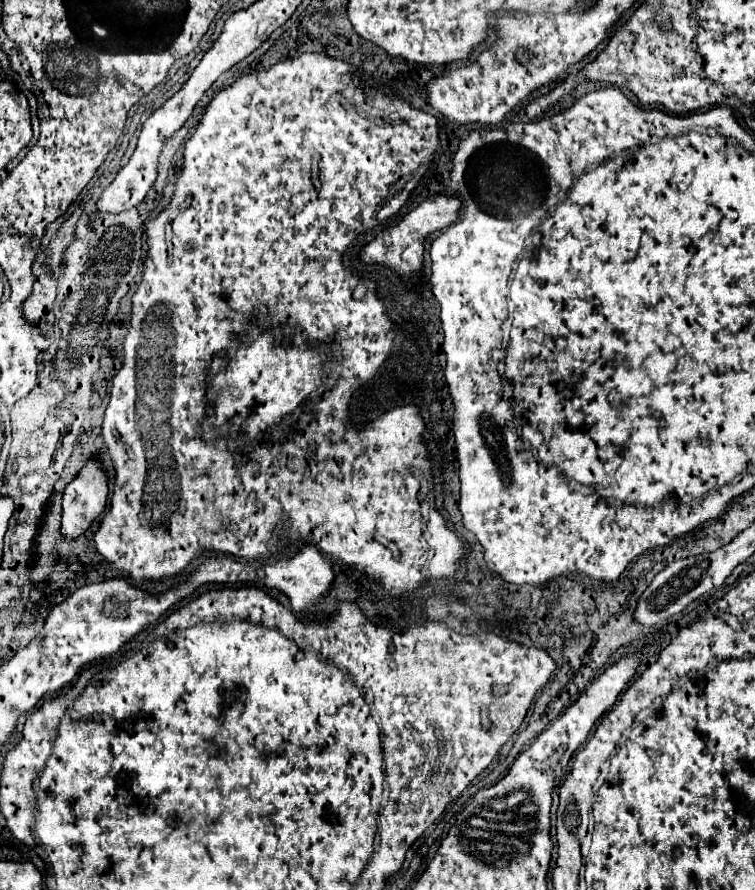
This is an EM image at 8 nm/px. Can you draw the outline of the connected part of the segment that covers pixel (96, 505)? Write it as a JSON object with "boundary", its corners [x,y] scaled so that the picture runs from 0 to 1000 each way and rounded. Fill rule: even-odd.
{"boundary":[[[115,518],[107,531],[86,547],[81,603],[86,608],[105,606],[121,588],[136,576],[142,563],[142,536],[131,518]]]}

